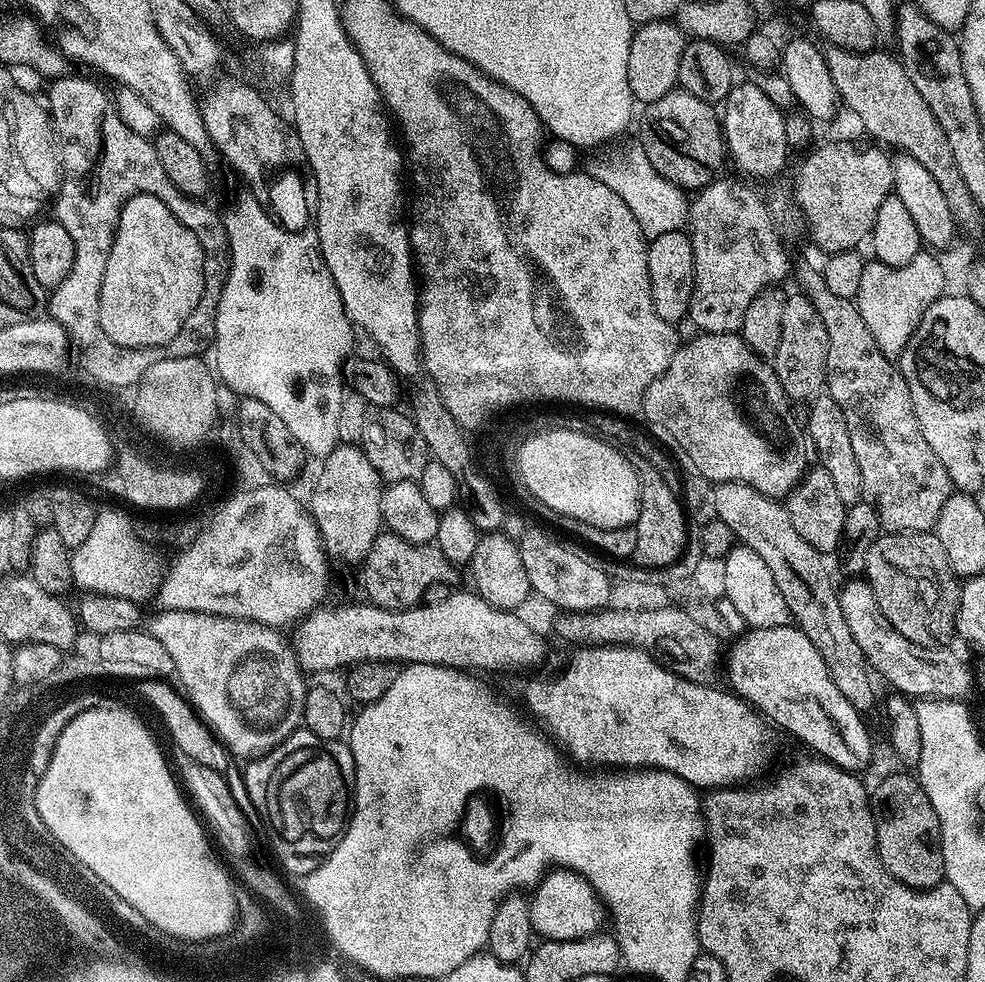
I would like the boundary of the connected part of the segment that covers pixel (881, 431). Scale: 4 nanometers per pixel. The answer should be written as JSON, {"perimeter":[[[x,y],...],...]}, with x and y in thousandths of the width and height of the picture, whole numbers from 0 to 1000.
{"perimeter":[[[812,269],[808,273],[807,270],[806,285],[807,281],[812,288],[809,289],[811,296],[822,303],[826,316],[830,316],[835,329],[839,331],[839,399],[847,405],[847,409],[851,409],[851,413],[855,413],[855,422],[859,422],[863,450],[871,465],[871,476],[875,479],[876,508],[888,515],[894,539],[898,543],[941,542],[949,539],[952,523],[962,506],[968,504],[969,498],[960,483],[960,475],[952,470],[952,462],[948,462],[948,458],[944,458],[944,450],[936,446],[920,385],[914,380],[913,374],[891,356],[879,328],[875,328],[875,320],[871,320],[868,305],[851,303],[851,299],[846,299],[840,293],[837,278],[831,272],[823,273],[820,269]]]}

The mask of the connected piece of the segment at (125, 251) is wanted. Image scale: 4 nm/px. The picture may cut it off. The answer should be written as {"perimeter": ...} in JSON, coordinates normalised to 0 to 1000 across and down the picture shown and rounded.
{"perimeter":[[[138,199],[125,211],[101,297],[101,330],[125,354],[166,353],[204,305],[208,291],[205,248],[155,199]]]}

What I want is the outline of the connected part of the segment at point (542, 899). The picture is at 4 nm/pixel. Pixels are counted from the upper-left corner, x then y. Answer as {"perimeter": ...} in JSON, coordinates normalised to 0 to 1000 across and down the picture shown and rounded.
{"perimeter":[[[576,886],[559,887],[556,891],[553,891],[547,900],[543,901],[540,910],[541,912],[538,912],[538,920],[536,922],[540,947],[545,954],[552,957],[586,957],[591,953],[602,952],[608,946],[605,944],[608,943],[609,936],[614,936],[615,933],[615,927],[610,921],[608,913],[600,902],[584,888]]]}

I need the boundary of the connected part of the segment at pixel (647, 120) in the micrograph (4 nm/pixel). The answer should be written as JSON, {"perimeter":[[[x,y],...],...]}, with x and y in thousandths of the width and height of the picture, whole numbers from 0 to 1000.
{"perimeter":[[[683,92],[668,100],[668,104],[653,111],[648,146],[654,151],[660,169],[680,185],[695,193],[718,191],[737,167],[737,148],[733,137],[733,122],[728,111],[713,100],[693,92]]]}

